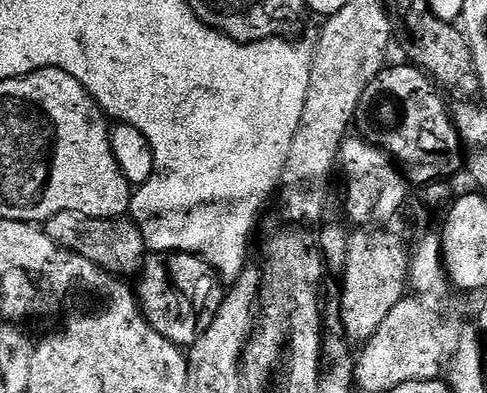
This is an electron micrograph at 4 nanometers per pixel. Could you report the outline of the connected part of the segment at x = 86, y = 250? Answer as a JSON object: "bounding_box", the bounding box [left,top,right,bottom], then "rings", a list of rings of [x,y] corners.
{"bounding_box":[45,213,149,277],"rings":[[[57,213],[57,217],[47,220],[45,230],[53,241],[57,241],[57,245],[85,257],[85,261],[93,261],[93,265],[116,277],[138,276],[149,251],[138,225],[127,217],[90,219],[77,213]]]}

